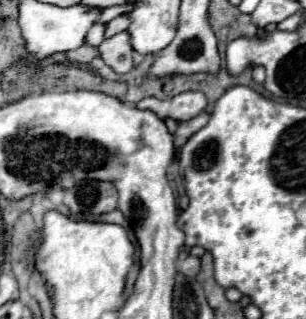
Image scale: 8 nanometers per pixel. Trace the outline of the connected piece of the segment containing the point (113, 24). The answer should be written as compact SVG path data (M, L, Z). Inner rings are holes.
M119 16L119 18L111 20L111 22L107 24L107 32L105 32L105 38L111 38L113 34L119 34L119 32L127 30L127 28L129 28L129 24L131 24L131 18L129 18L129 16Z

